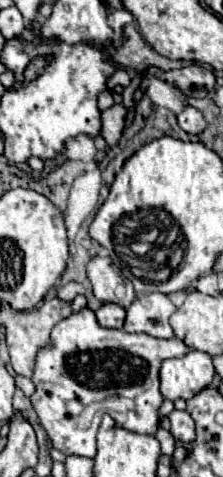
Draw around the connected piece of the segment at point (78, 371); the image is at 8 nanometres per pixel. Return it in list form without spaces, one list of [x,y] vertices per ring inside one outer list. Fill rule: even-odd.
[[[84,308],[82,312],[72,314],[56,324],[50,334],[50,344],[38,350],[32,372],[34,394],[30,396],[52,448],[64,452],[66,456],[78,454],[94,458],[96,432],[102,412],[108,412],[120,426],[128,430],[154,434],[160,422],[158,410],[164,400],[159,391],[160,364],[166,358],[178,358],[190,350],[192,348],[178,338],[160,340],[146,334],[128,334],[124,330],[102,328],[90,308]],[[128,400],[134,402],[134,410],[124,412],[116,406]],[[90,404],[96,404],[96,414],[88,426],[80,428],[78,414]]]

